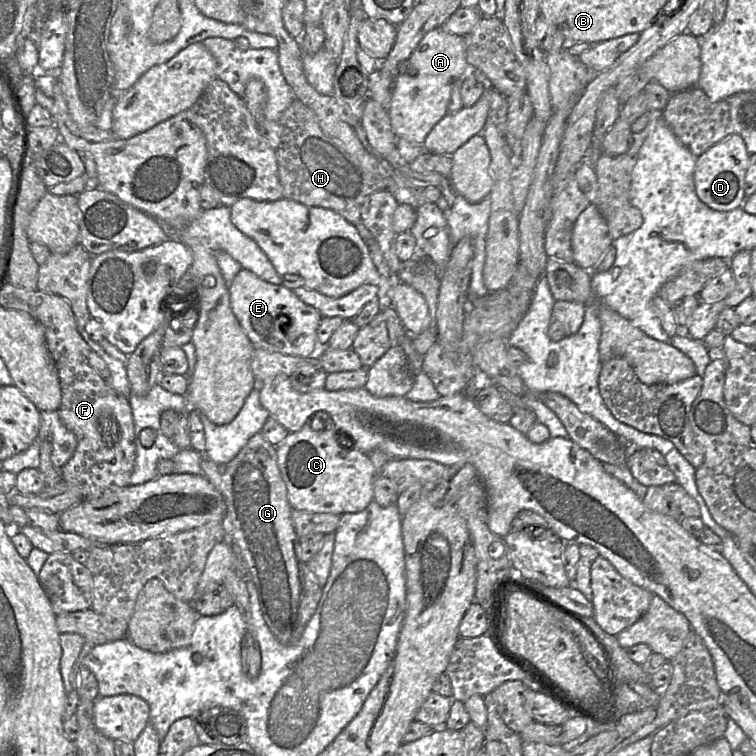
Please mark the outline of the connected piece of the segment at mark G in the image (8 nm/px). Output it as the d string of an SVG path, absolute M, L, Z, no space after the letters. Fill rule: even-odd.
M262 432L252 436L239 453L228 463L219 464L203 454L202 474L222 494L227 512L225 522L229 529L230 543L247 568L249 578L254 582L264 620L283 645L297 643L307 623L314 615L322 596L322 588L307 563L301 560L300 539L292 521L292 507L287 498L287 487L277 463L277 448L266 440Z

